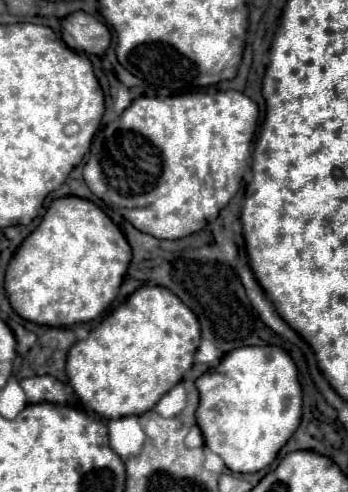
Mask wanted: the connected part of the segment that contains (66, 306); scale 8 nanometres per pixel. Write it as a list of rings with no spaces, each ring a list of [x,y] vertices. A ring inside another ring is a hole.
[[[59,197],[47,209],[39,227],[21,243],[13,255],[7,275],[5,291],[13,309],[27,321],[51,327],[67,327],[99,317],[117,297],[127,267],[131,263],[131,247],[119,227],[95,203],[81,197]]]

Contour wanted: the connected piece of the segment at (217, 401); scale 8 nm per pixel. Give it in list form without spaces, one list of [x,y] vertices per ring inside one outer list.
[[[277,345],[263,347],[239,347],[227,353],[221,363],[195,381],[201,401],[197,409],[197,425],[205,437],[209,451],[219,455],[227,469],[233,473],[257,473],[269,467],[279,449],[291,439],[301,419],[301,385],[297,379],[297,367],[289,353]]]

